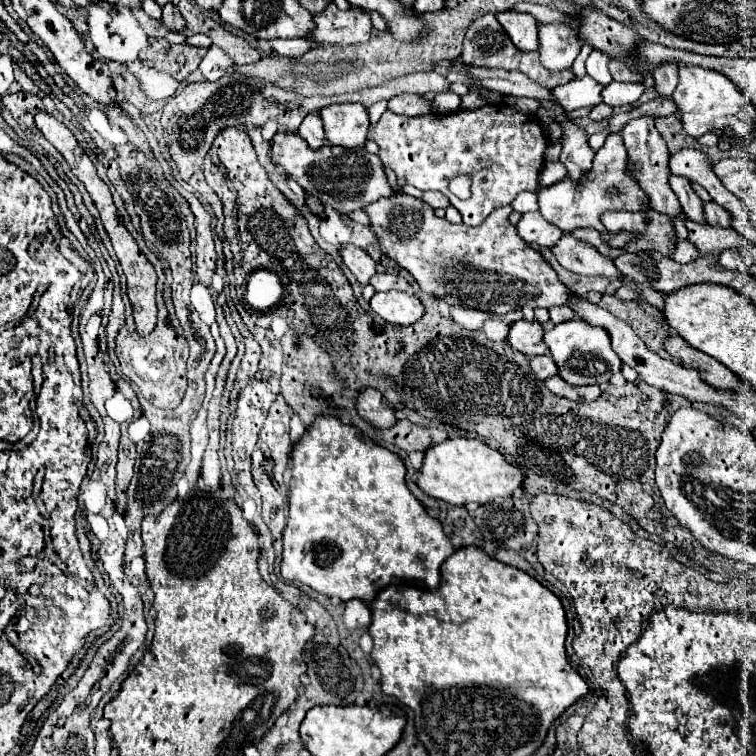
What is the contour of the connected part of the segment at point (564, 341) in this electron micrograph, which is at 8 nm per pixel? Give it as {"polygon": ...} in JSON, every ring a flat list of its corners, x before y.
{"polygon":[[580,319,564,321,546,329,544,341,558,365,560,377,570,385,602,385,622,369,622,359,618,359,610,347,610,335,606,335,602,327,590,327,590,323,582,323]]}

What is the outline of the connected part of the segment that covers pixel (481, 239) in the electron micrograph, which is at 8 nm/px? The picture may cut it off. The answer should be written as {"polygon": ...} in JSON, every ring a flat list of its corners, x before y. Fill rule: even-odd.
{"polygon":[[392,195,366,207,370,225,384,253,412,273,420,289,440,295,448,305,462,305,502,315,524,305,554,307,570,305,572,291,558,279,540,251,524,243,508,221,512,207,494,209,478,227,438,219,434,209,410,195]]}

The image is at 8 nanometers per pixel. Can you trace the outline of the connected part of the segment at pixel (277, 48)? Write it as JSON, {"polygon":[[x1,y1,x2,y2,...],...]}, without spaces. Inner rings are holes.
{"polygon":[[274,39,270,41,272,49,276,55,284,55,284,57,300,57,304,55,306,51,318,47,318,43,310,43,306,39]]}

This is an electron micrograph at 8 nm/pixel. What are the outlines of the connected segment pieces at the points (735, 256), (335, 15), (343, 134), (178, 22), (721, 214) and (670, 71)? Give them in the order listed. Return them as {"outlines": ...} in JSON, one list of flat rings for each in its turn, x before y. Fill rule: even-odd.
{"outlines":[[[726,249,726,251,722,251,722,255,720,255,720,265,724,267,724,269,744,269,744,263,742,263,742,257,740,257,740,253,736,251,736,249]],[[334,3,322,13,314,17,316,29,312,35,306,39,314,39,320,45,348,45,348,43,364,43,370,39,372,23,370,23,370,13,348,7,348,9,338,9]],[[340,103,320,109,324,121,326,139,330,145,340,145,346,149,364,147,368,139,370,119,366,107,360,103]],[[166,3,166,5,162,7,162,19,160,19,160,21,162,21,162,25,164,25,166,29,170,29,170,31,182,31,182,29,186,27,186,23,184,23,178,7,172,5,172,3]],[[708,201,708,203,704,203,704,219,706,219,706,223,710,223,710,225,720,225,720,227,730,227,730,213,724,209,724,207,720,207,718,203,714,203,714,201]],[[660,63,654,71,654,87,658,91,658,95,664,97,672,97,676,85,678,85,678,63]]]}

